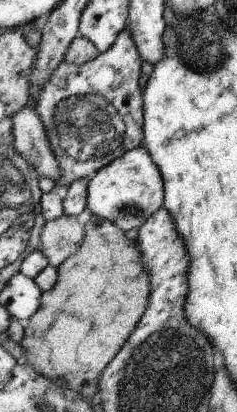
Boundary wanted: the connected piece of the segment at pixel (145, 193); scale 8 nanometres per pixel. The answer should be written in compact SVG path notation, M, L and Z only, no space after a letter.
M143 144L125 151L112 163L101 167L89 179L86 212L114 222L123 232L142 227L165 201L165 184L162 171Z

